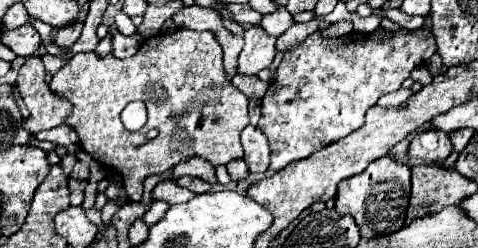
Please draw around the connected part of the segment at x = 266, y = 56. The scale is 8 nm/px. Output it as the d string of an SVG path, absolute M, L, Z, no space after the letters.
M249 26L243 34L245 38L245 46L239 54L239 68L237 74L247 74L253 76L265 68L269 68L269 64L275 58L275 36L267 34L261 26Z

